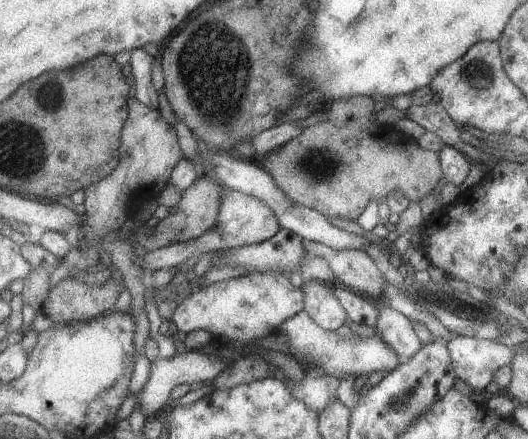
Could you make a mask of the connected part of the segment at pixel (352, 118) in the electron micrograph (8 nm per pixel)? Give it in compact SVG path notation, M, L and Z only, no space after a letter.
M352 96L332 100L328 120L324 123L306 127L300 136L289 140L277 150L271 151L257 159L261 167L274 178L274 182L282 188L282 192L296 204L308 206L328 218L348 218L355 221L370 200L381 203L390 192L402 192L408 200L420 201L430 194L444 177L448 182L460 186L470 172L471 161L466 154L458 152L454 146L446 144L440 152L420 148L418 143L406 140L390 140L383 132L383 126L372 120L376 100L370 96Z

